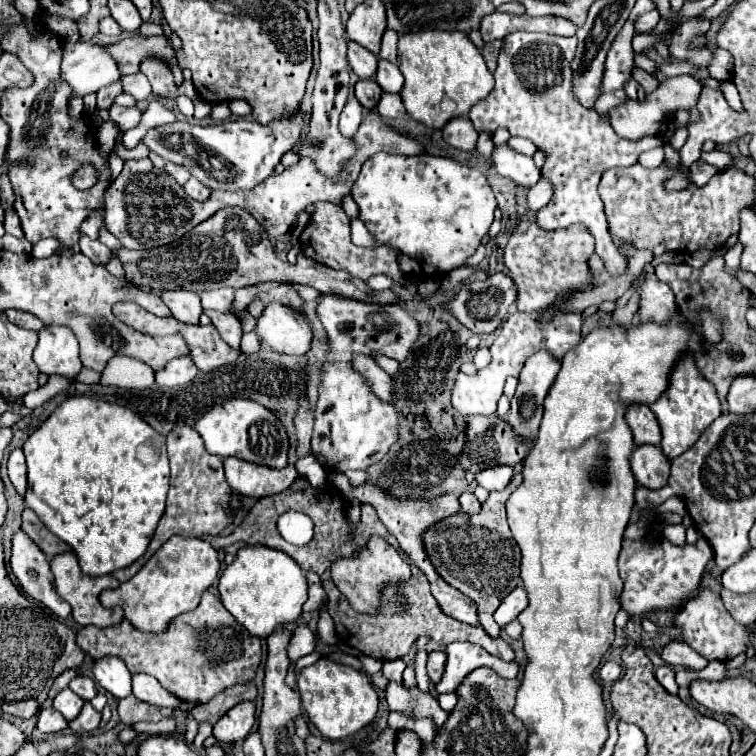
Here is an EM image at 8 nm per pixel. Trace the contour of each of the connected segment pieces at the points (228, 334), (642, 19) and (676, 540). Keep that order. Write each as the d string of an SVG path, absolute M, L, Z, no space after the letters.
M204 311L212 325L218 329L220 337L234 349L240 347L240 337L242 337L242 323L236 315L224 315L224 313L218 313L218 311Z
M656 9L650 11L650 13L640 15L638 21L636 21L636 33L648 33L648 31L652 31L658 21L660 21L660 15L658 15Z
M666 525L662 535L666 541L670 541L672 545L686 545L686 539L684 539L684 525Z

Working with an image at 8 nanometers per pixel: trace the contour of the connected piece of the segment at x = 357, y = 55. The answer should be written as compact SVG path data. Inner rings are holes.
M348 41L348 63L350 63L350 69L360 77L360 79L372 79L374 73L376 73L376 61L378 57L374 53L370 53L368 49L360 47L358 43L354 41Z

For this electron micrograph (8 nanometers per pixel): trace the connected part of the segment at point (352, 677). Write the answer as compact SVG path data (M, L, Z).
M328 657L318 659L314 665L304 667L298 675L298 691L302 699L302 707L308 713L310 723L328 739L344 739L354 735L372 723L378 711L378 695L370 683L370 679L342 663L334 663Z

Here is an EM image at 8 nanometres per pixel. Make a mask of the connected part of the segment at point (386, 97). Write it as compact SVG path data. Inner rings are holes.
M384 93L376 111L386 117L386 119L398 119L398 117L404 117L406 111L404 111L404 105L402 105L402 99L400 95L392 95L392 93Z

